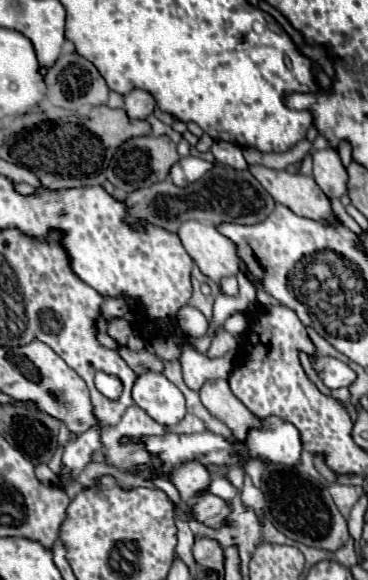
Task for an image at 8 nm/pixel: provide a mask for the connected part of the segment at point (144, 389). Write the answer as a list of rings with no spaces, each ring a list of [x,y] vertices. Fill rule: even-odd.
[[[139,373],[131,397],[135,405],[165,427],[173,427],[185,417],[185,397],[163,373]]]

